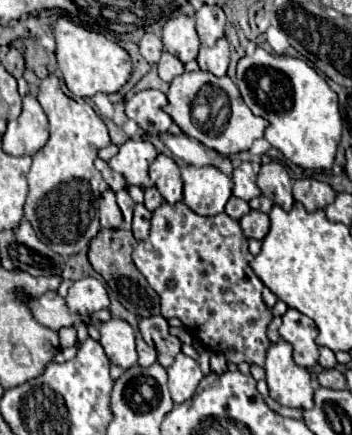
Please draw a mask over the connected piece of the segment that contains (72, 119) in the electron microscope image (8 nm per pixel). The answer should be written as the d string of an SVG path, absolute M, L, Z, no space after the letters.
M54 75L42 79L38 101L50 121L50 139L36 155L32 155L24 217L32 223L42 243L52 247L58 255L70 257L88 251L90 241L100 231L96 201L108 185L94 167L94 159L102 147L110 145L110 135L104 121L88 103L78 103L64 95L60 81Z

